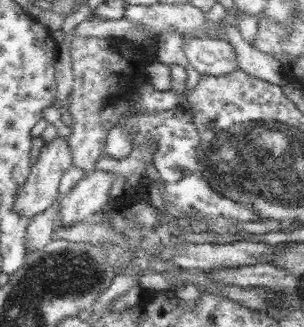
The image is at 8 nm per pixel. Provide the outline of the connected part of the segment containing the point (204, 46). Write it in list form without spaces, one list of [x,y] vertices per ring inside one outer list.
[[[224,37],[191,38],[183,46],[188,62],[200,74],[220,76],[242,68],[238,52]]]

